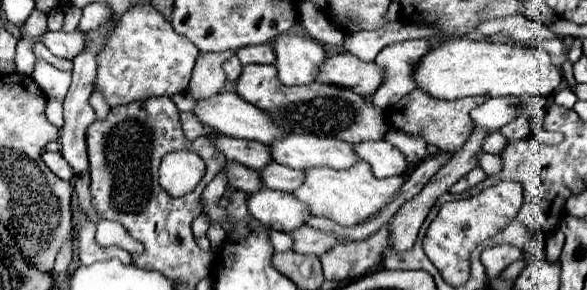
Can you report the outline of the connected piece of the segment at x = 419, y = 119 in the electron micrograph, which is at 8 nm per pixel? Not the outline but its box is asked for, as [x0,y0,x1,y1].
[385,89,485,153]

